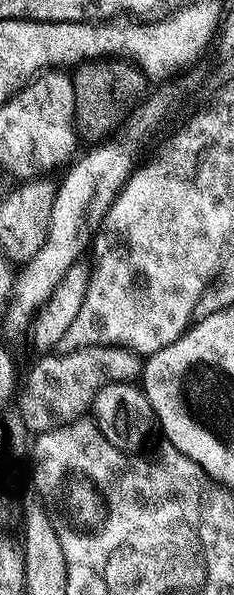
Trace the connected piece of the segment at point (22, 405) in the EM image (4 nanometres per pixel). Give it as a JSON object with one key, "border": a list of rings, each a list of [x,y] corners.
{"border":[[[86,347],[44,354],[28,373],[27,380],[22,380],[17,395],[18,418],[31,433],[69,425],[90,412],[91,402],[106,383],[135,383],[142,376],[144,362],[144,356],[138,355],[130,347]]]}

